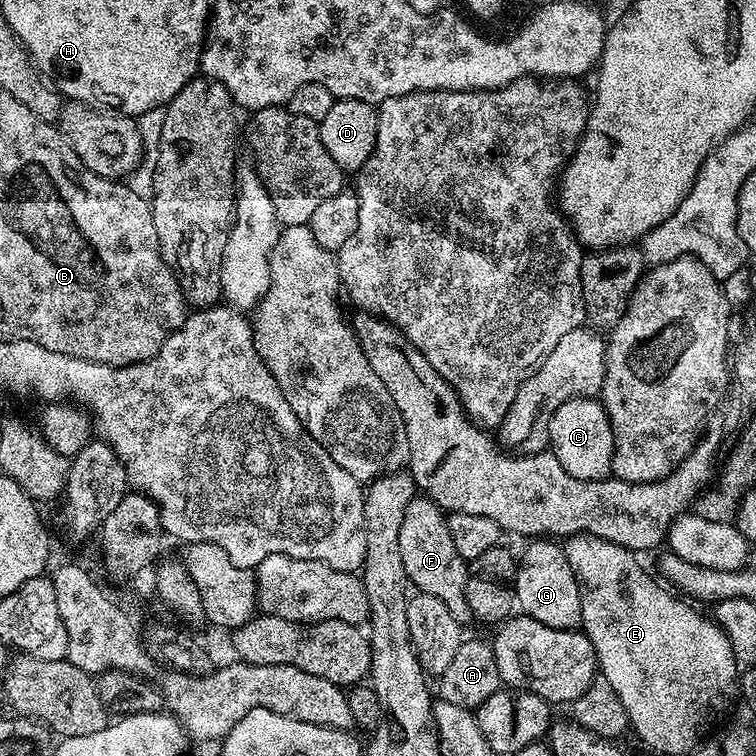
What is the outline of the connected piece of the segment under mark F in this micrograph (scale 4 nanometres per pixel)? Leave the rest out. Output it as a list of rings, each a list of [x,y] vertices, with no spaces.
[[[413,498],[406,506],[402,528],[398,530],[398,550],[402,554],[402,566],[411,587],[417,593],[434,595],[450,610],[460,625],[473,623],[473,613],[466,598],[469,565],[460,557],[458,550],[454,550],[454,540],[450,538],[448,516],[444,509],[433,500]]]

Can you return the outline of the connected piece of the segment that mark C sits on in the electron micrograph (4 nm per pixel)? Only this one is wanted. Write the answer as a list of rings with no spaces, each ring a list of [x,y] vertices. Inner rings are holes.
[[[575,396],[573,400],[562,402],[562,406],[558,406],[558,410],[554,410],[554,414],[549,416],[547,429],[550,451],[558,458],[558,462],[562,462],[562,470],[566,470],[566,474],[570,474],[576,480],[607,480],[612,476],[612,459],[616,449],[614,430],[599,399]]]

